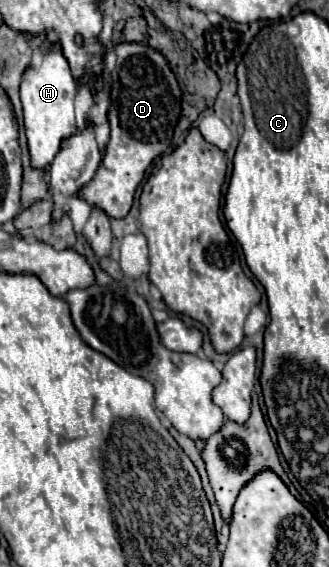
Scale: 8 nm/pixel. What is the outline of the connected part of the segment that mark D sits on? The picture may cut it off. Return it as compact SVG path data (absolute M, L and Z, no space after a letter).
M118 44L116 66L110 72L110 140L94 178L76 194L110 218L124 218L134 202L134 192L146 168L160 156L170 140L180 116L180 88L166 58L140 44Z

